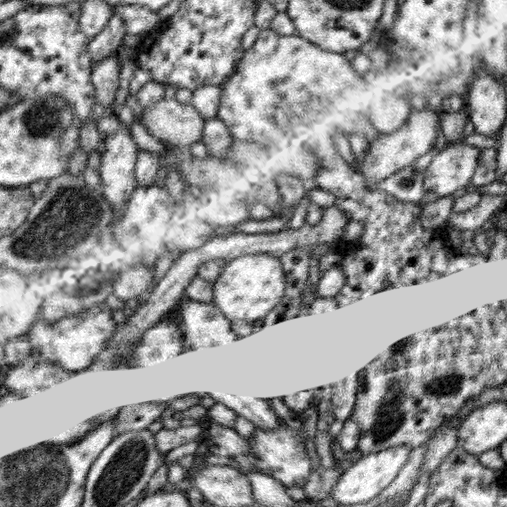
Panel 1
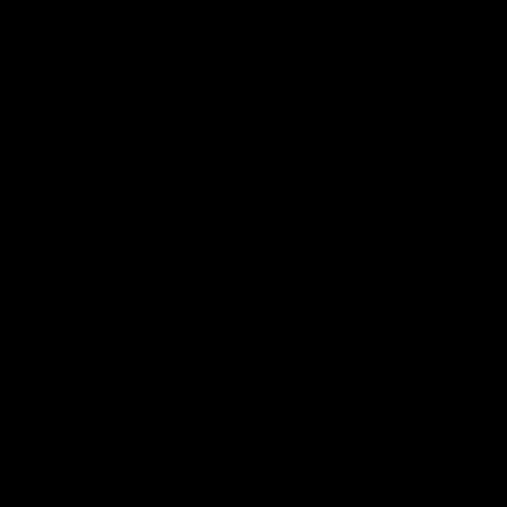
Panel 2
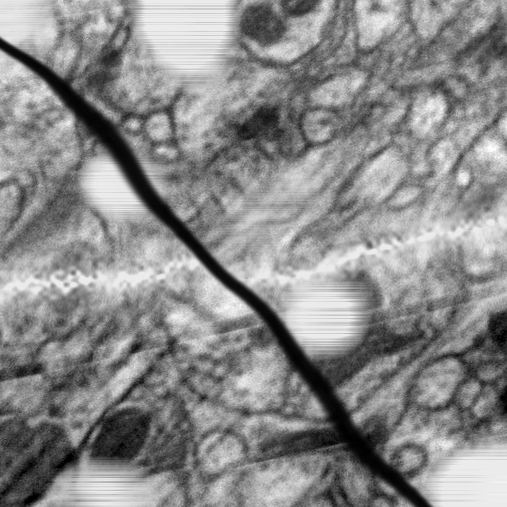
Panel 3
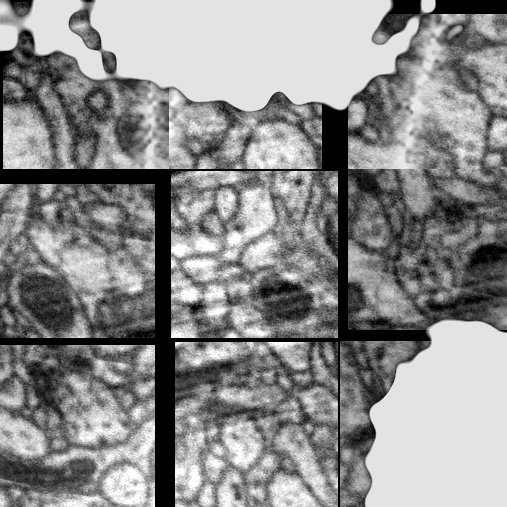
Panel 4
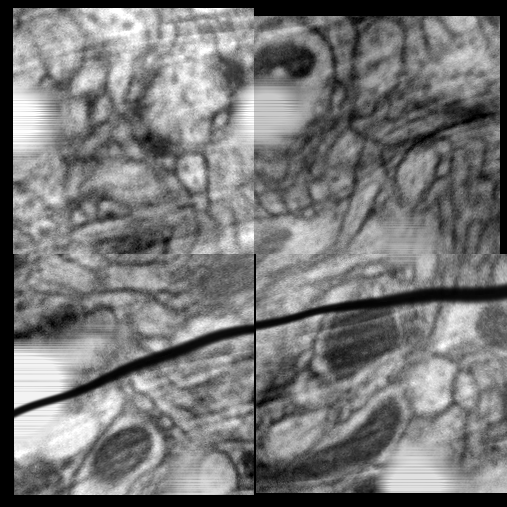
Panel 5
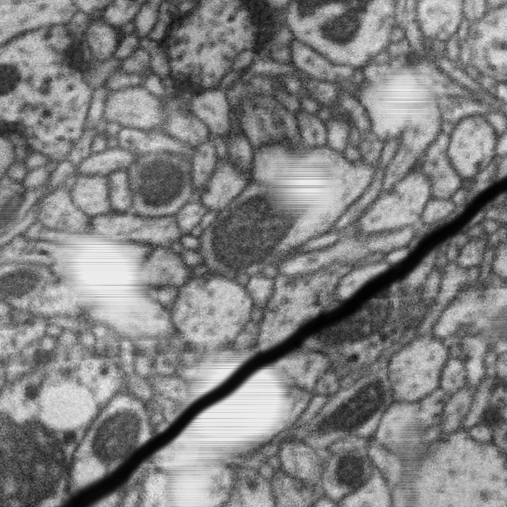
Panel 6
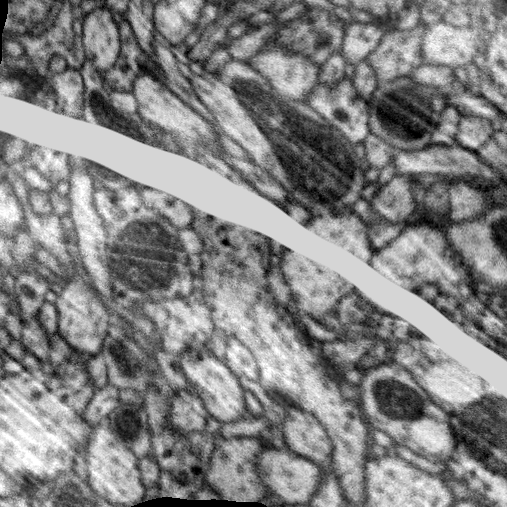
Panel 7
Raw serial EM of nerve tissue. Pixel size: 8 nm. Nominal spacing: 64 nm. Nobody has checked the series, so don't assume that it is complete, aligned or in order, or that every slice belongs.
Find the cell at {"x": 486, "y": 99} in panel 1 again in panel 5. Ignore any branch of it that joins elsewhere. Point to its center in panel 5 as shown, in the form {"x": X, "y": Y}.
{"x": 415, "y": 175}

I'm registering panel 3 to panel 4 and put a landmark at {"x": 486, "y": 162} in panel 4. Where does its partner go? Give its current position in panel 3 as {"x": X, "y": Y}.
{"x": 175, "y": 154}

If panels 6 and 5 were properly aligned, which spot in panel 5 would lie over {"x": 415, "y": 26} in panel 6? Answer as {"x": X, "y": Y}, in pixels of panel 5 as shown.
{"x": 356, "y": 82}

